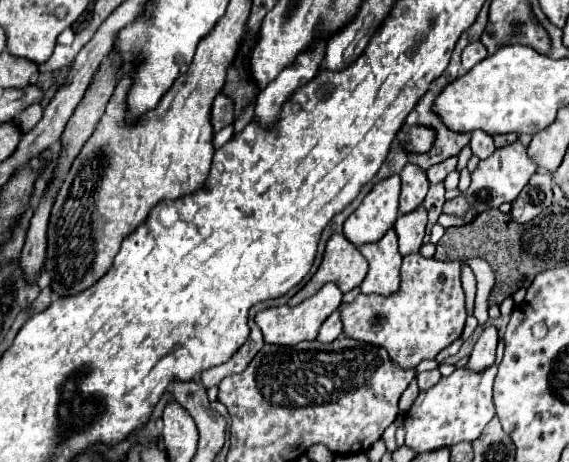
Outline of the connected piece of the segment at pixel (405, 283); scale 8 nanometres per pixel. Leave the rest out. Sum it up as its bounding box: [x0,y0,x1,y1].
[340,254,466,368]

